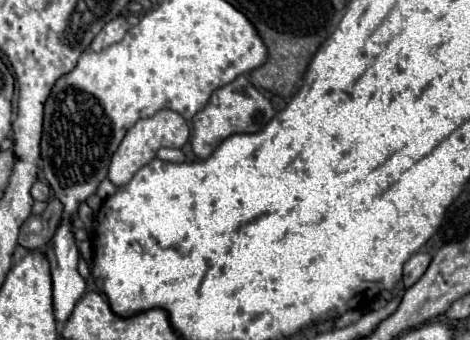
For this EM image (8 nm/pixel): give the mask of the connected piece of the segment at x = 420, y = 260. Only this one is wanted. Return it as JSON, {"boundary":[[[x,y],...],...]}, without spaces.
{"boundary":[[[416,253],[414,257],[410,257],[410,261],[406,261],[404,265],[404,277],[402,277],[404,287],[412,287],[424,275],[430,261],[432,257],[428,253]]]}

